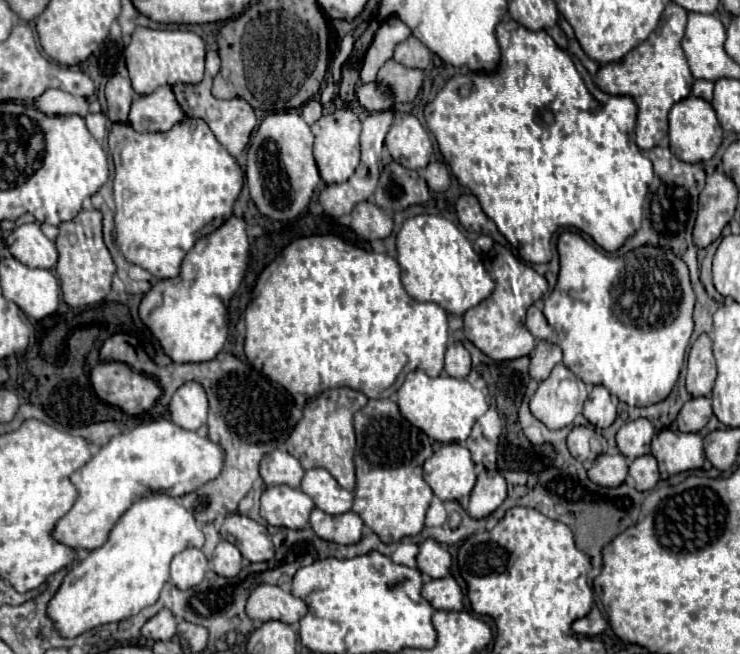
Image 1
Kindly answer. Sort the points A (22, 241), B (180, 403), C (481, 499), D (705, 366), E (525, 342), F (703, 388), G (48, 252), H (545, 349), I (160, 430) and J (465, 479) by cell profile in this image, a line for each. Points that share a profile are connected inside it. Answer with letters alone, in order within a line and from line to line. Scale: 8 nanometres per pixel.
A G
B
C
D F
E
H
I
J

